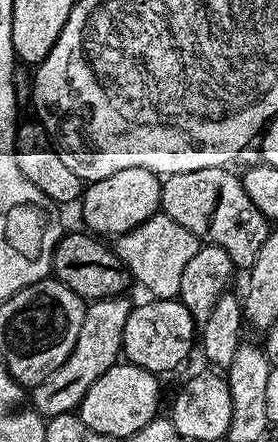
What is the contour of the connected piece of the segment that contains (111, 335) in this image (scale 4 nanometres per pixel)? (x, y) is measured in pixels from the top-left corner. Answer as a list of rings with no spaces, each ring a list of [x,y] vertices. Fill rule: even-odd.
[[[114,295],[108,299],[96,299],[86,304],[85,321],[81,321],[81,333],[77,333],[77,345],[73,345],[73,353],[45,381],[30,388],[29,403],[34,410],[44,417],[52,415],[70,415],[78,408],[80,401],[89,393],[93,381],[105,373],[105,369],[120,362],[123,350],[123,330],[125,321],[129,321],[132,300],[123,295]]]

